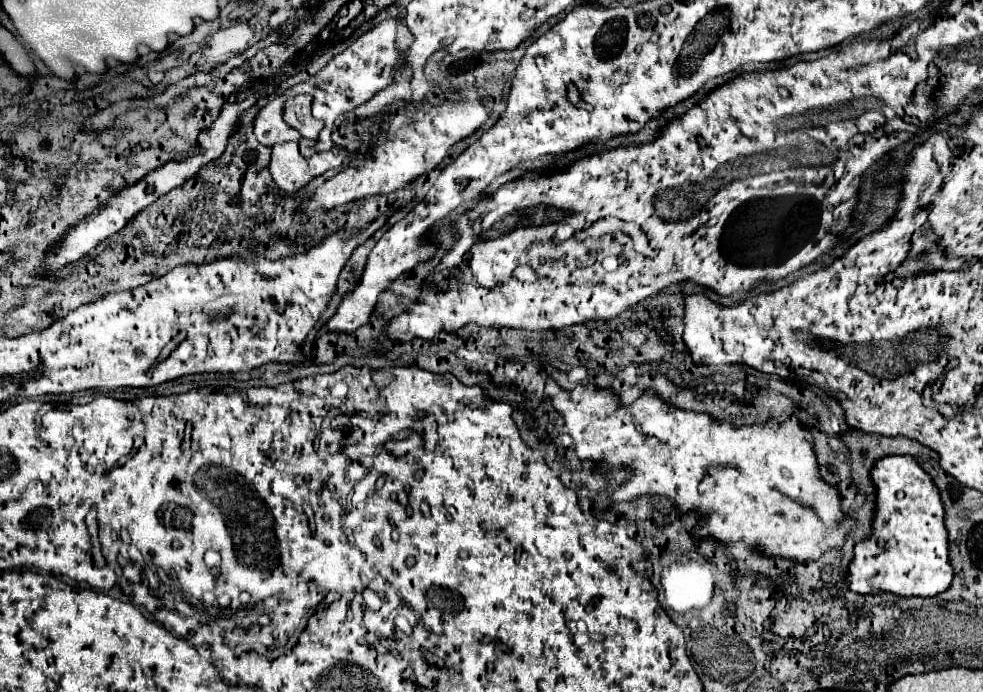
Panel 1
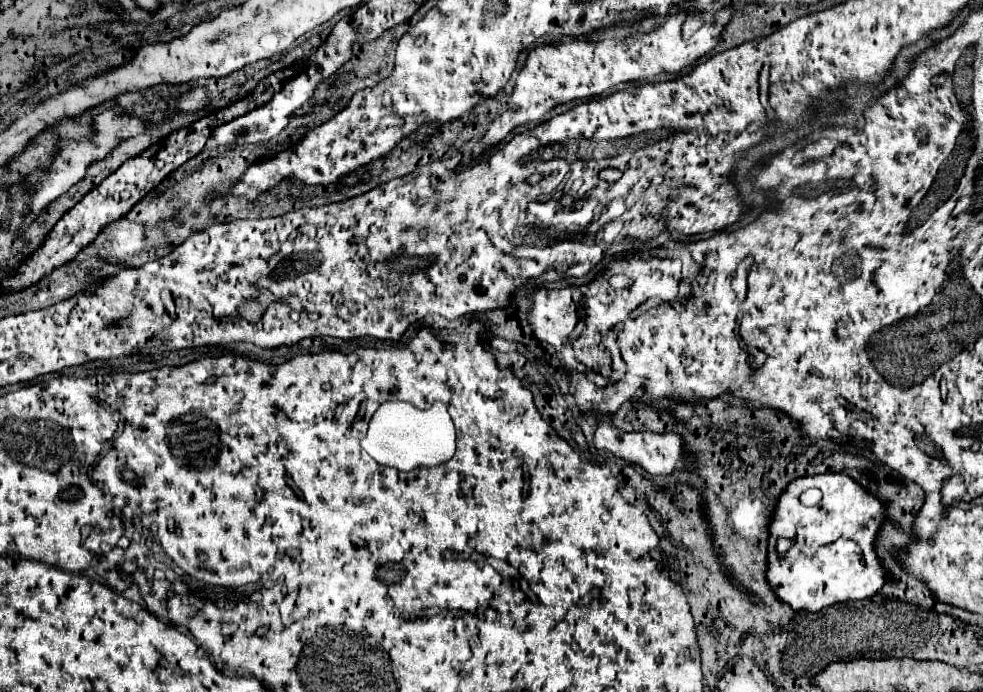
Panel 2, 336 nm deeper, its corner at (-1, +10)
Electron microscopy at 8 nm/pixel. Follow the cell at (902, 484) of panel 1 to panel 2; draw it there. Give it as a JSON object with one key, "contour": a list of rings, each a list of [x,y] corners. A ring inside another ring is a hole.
{"contour":[[[825,473],[791,481],[777,499],[769,523],[769,537],[773,543],[783,535],[795,539],[793,549],[781,563],[773,551],[769,553],[767,579],[777,599],[787,603],[793,611],[803,609],[817,613],[835,603],[873,597],[887,583],[887,573],[873,551],[875,535],[883,525],[883,519],[885,509],[879,499],[843,473]],[[811,487],[821,491],[821,499],[817,505],[807,507],[801,503],[801,493]],[[861,559],[865,561],[865,567],[861,565]]]}

